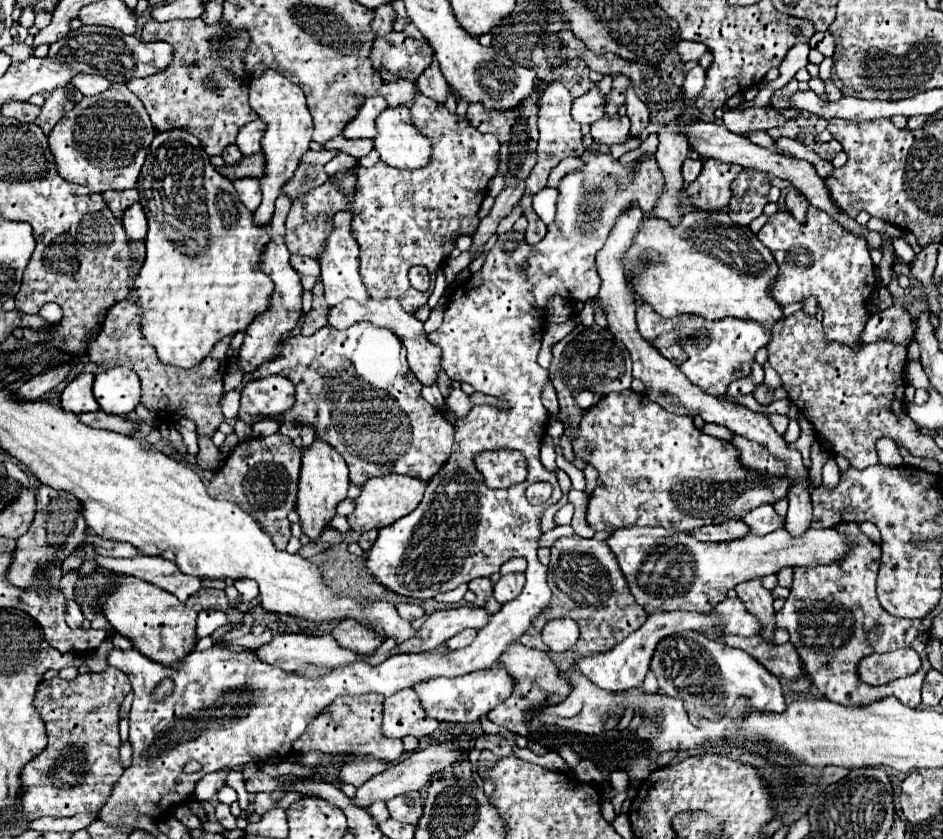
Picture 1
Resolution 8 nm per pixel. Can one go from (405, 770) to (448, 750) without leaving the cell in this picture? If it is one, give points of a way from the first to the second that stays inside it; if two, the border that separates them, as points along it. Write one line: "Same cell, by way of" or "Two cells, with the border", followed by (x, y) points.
Same cell, by way of (425, 757)

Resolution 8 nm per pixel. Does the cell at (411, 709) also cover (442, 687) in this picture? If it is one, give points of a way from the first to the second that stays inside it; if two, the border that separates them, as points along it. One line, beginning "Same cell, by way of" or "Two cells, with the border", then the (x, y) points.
Two cells, with the border (413, 688), (417, 693), (417, 698), (420, 698), (424, 711), (430, 717), (441, 722)

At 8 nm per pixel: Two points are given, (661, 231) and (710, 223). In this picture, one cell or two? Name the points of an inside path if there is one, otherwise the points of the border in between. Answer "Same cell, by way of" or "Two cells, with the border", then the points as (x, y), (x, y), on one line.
Same cell, by way of (701, 228)

